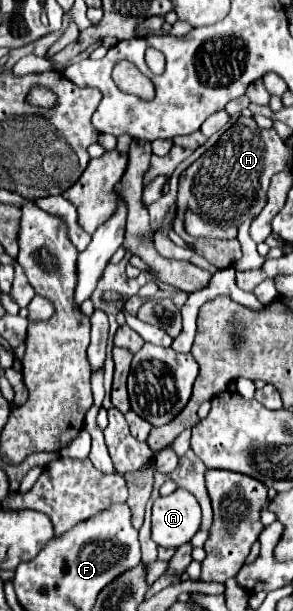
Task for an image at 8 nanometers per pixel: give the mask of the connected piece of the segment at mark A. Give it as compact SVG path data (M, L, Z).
M186 489L158 497L152 507L152 541L160 547L180 547L200 529L200 505Z

